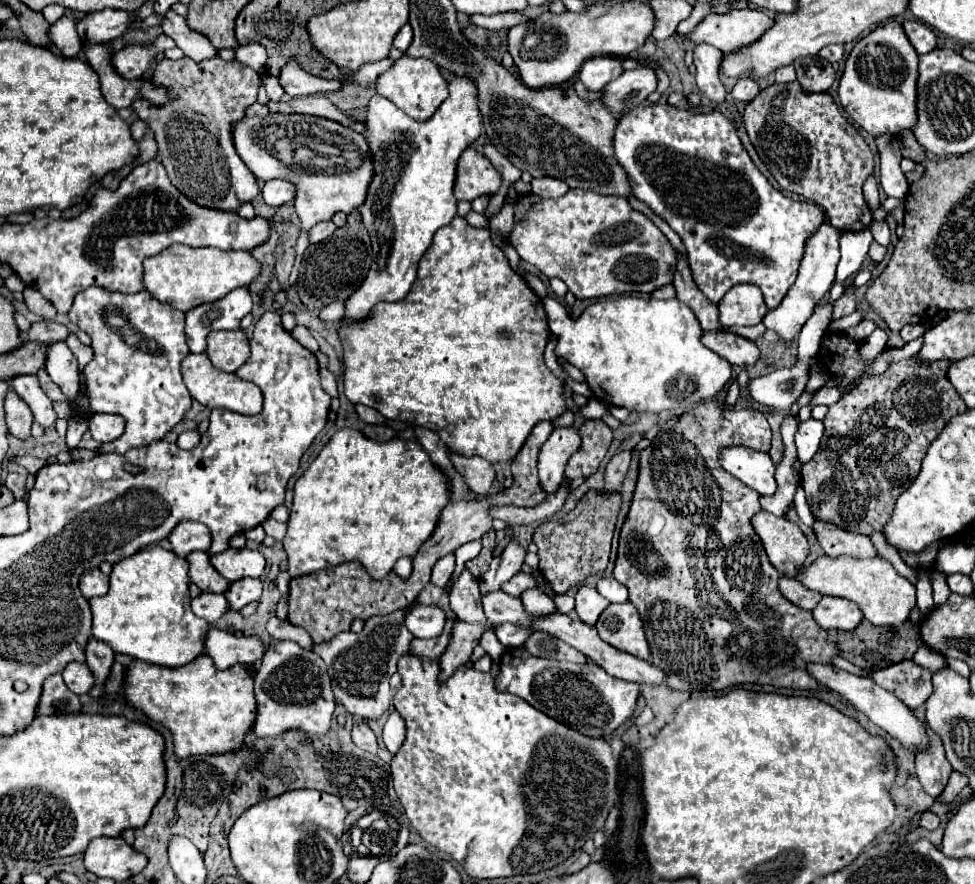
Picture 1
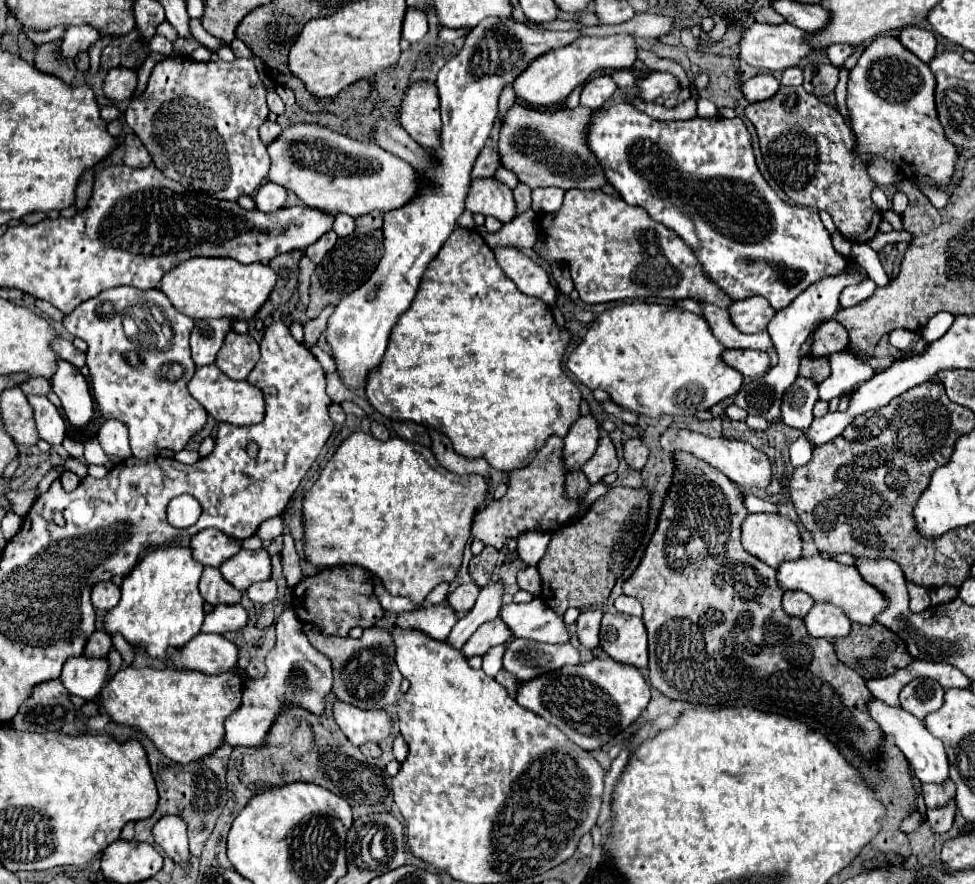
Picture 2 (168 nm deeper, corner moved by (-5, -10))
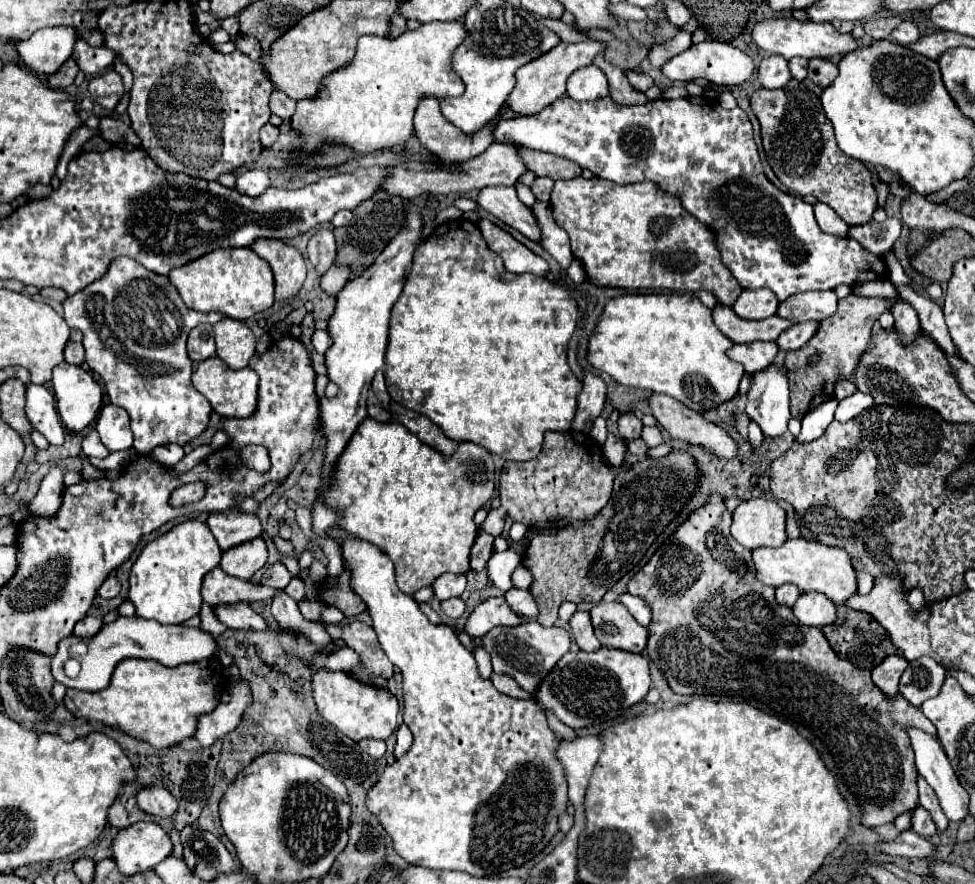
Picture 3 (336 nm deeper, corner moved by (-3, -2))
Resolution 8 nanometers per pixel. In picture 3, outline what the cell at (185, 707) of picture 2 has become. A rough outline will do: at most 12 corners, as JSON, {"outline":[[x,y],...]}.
{"outline":[[117,664],[105,690],[67,690],[77,718],[153,748],[193,736],[227,678],[199,664]]}

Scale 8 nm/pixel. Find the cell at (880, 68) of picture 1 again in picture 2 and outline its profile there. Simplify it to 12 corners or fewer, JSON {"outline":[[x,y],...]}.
{"outline":[[895,36],[849,70],[859,158],[949,182],[935,76]]}

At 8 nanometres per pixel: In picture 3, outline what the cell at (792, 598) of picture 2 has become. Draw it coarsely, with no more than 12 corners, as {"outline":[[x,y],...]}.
{"outline":[[783,584],[775,592],[777,602],[793,606],[799,598],[795,584]]}

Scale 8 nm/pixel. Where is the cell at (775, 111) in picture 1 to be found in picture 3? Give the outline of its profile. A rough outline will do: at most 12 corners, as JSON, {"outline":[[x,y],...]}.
{"outline":[[797,80],[751,110],[769,166],[849,226],[877,208],[871,172],[839,152]]}

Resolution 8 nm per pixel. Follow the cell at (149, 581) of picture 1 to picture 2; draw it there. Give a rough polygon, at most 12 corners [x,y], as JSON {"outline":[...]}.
{"outline":[[147,554],[103,620],[149,658],[199,634],[203,564]]}

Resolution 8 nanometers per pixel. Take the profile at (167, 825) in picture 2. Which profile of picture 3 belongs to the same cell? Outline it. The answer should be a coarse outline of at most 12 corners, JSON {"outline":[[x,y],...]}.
{"outline":[[161,786],[141,788],[135,800],[141,810],[171,818],[177,800]]}

